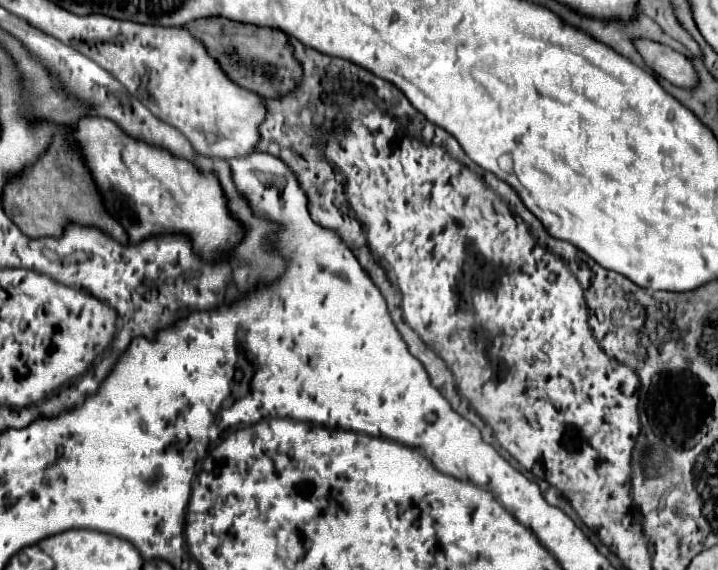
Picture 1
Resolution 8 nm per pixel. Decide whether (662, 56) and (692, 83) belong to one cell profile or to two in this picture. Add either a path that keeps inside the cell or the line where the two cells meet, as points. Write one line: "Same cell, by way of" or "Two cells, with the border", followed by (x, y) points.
Same cell, by way of (681, 69)

